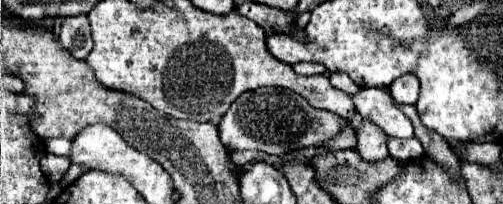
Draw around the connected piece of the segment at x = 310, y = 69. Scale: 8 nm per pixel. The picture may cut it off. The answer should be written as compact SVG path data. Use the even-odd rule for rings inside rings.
M296 63L296 65L292 65L292 69L298 73L298 75L306 75L306 77L310 77L310 75L322 75L324 71L326 71L326 67L324 65L320 65L320 63Z

